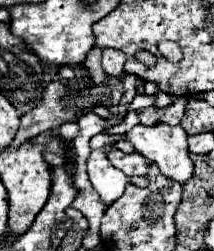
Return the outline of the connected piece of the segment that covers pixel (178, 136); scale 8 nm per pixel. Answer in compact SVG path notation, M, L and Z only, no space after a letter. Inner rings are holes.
M138 124L126 134L126 140L132 142L142 156L154 160L160 172L170 180L186 184L192 178L194 164L188 156L186 132L182 126Z

